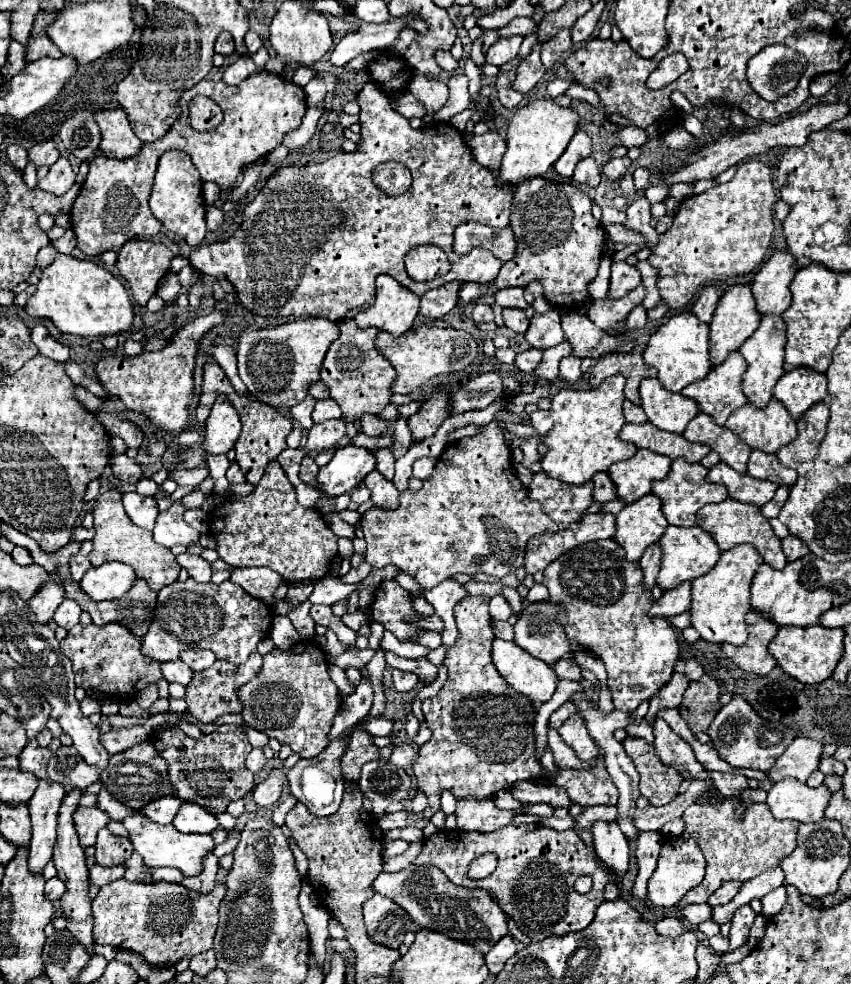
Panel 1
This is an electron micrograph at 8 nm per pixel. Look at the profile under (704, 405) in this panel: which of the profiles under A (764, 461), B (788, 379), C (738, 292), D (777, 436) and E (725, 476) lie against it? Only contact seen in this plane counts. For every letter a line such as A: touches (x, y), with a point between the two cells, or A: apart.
A: apart
B: apart
C: touches (726, 358)
D: touches (735, 410)
E: apart

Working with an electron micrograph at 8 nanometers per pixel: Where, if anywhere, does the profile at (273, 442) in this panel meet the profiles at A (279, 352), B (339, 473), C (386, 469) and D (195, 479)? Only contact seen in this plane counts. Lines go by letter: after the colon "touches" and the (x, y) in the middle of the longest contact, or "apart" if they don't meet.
A: touches (268, 404)
B: apart
C: apart
D: apart

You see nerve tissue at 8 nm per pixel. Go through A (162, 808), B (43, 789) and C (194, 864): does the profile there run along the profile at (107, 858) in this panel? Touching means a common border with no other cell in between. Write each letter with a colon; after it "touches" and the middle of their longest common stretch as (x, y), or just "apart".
A: apart
B: apart
C: touches (131, 843)

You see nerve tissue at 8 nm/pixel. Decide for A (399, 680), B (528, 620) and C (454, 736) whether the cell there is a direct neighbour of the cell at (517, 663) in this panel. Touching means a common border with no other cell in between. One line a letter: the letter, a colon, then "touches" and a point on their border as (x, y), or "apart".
A: apart
B: touches (531, 654)
C: touches (504, 678)

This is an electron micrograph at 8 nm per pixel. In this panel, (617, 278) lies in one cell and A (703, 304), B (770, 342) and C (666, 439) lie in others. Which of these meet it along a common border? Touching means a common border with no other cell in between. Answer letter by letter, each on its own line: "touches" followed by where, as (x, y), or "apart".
A: apart
B: apart
C: apart

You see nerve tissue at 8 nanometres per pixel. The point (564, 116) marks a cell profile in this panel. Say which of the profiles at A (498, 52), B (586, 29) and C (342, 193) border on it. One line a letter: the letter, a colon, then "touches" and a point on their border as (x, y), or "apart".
A: apart
B: apart
C: touches (502, 182)

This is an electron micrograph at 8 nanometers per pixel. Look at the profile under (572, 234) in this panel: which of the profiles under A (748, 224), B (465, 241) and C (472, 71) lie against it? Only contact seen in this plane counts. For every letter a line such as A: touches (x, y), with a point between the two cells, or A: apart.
A: touches (605, 234)
B: touches (515, 244)
C: apart

